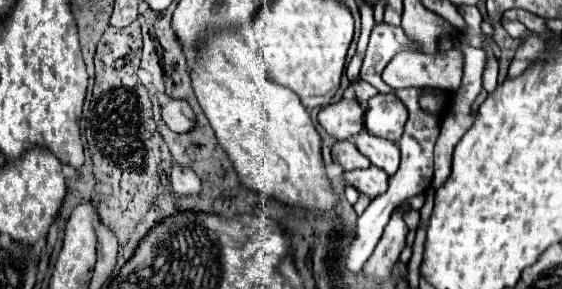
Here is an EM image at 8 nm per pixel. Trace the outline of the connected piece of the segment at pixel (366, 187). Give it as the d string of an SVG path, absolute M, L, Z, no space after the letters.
M376 166L346 172L346 180L350 182L350 186L354 186L360 194L366 194L368 198L376 198L384 194L384 190L388 190L388 174L384 174L384 170Z

